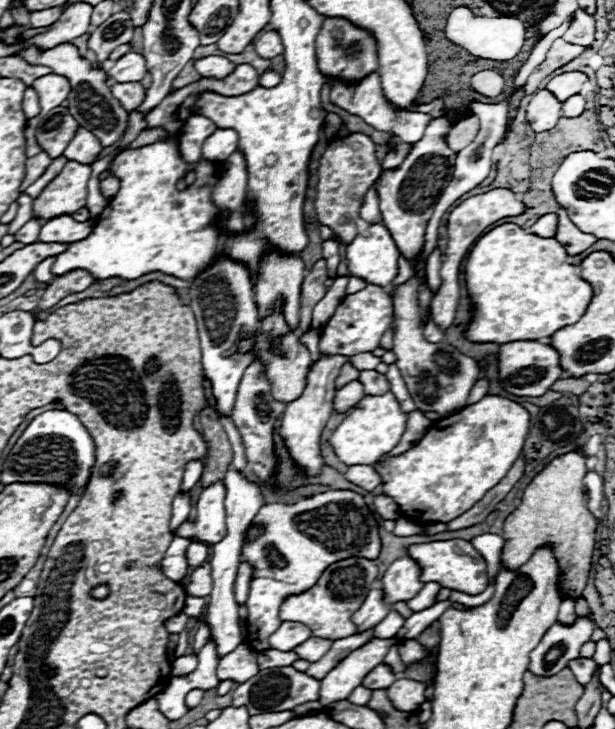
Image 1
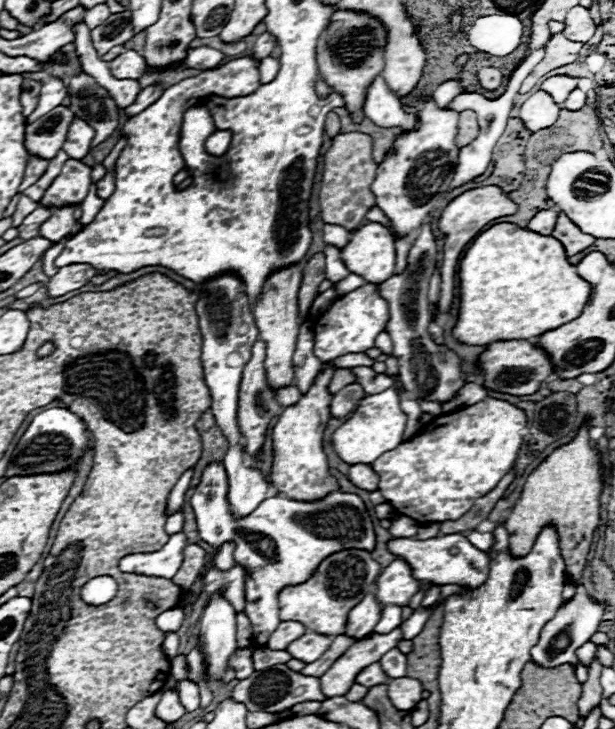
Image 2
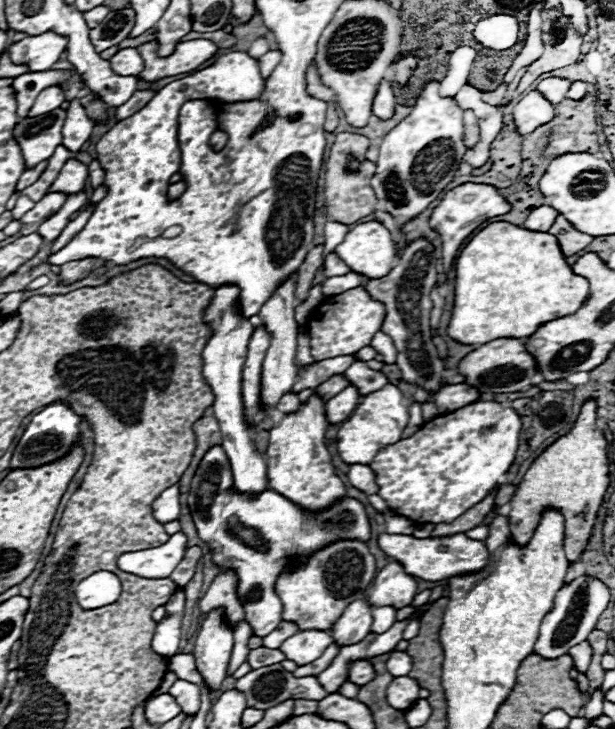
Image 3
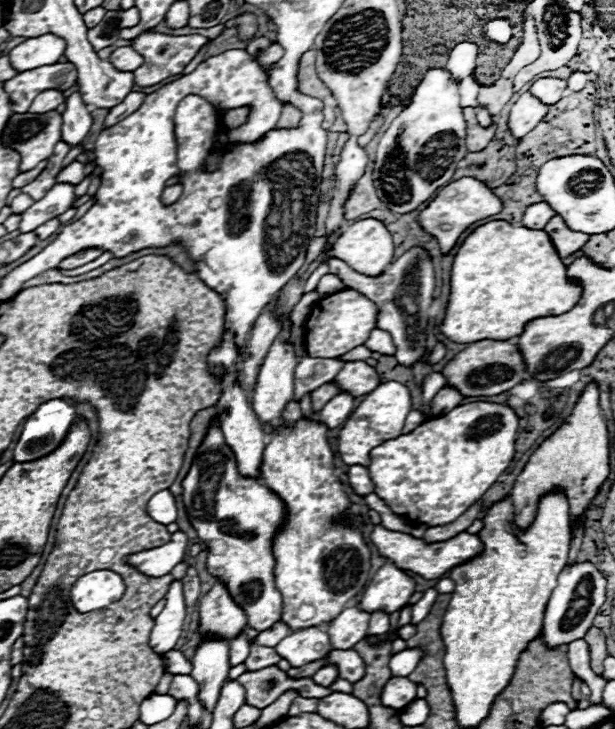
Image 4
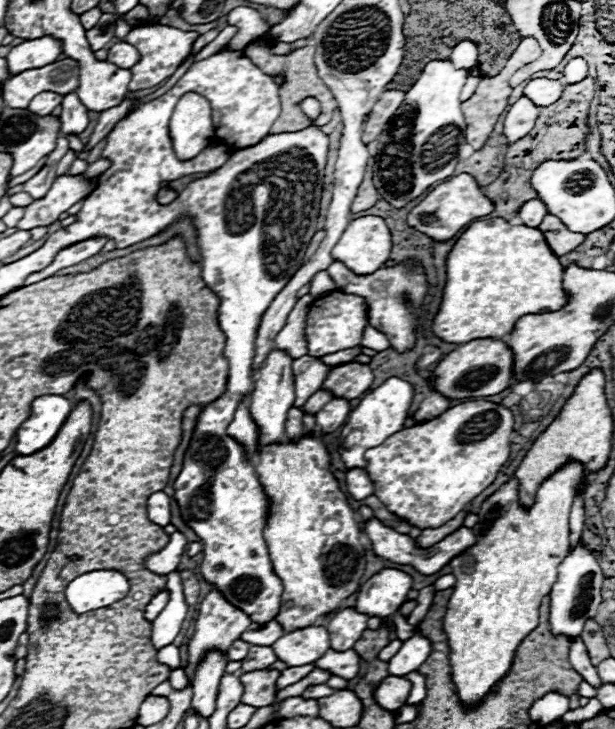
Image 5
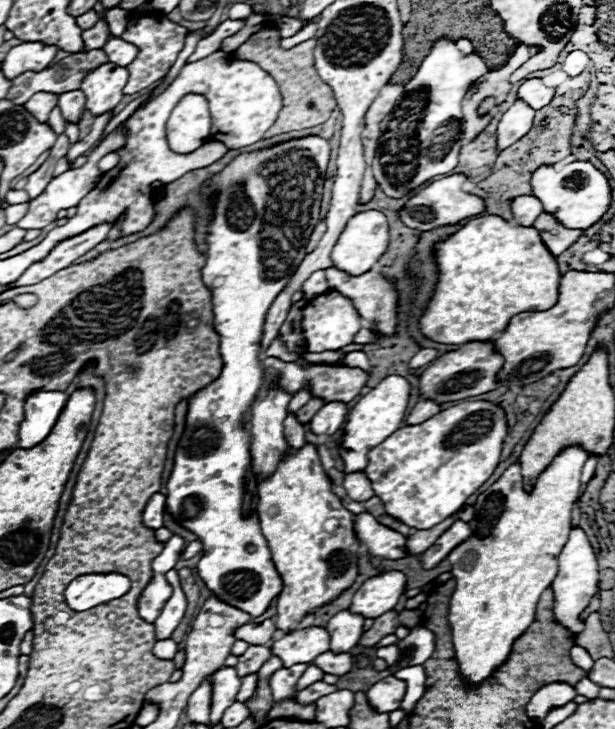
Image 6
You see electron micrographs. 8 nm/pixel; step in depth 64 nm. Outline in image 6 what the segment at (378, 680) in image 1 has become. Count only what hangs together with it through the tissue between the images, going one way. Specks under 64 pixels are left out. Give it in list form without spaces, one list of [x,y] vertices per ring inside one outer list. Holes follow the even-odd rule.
[[[350,652],[346,654],[320,654],[318,658],[314,658],[314,662],[320,670],[324,670],[326,674],[334,674],[334,676],[344,676],[352,670],[352,664],[354,664],[354,656]]]

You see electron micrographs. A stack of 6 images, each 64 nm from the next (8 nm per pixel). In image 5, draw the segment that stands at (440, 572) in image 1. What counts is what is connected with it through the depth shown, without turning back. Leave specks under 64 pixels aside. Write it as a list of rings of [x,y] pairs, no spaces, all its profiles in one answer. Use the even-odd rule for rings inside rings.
[[[376,518],[366,522],[366,536],[370,538],[376,556],[386,558],[386,560],[390,560],[390,562],[394,562],[394,564],[408,564],[408,566],[416,568],[416,570],[418,570],[420,574],[424,574],[424,576],[432,576],[432,574],[440,572],[452,558],[456,558],[458,554],[462,554],[462,550],[466,550],[468,546],[474,546],[474,542],[476,542],[474,532],[468,530],[466,526],[462,526],[462,528],[458,528],[454,534],[446,536],[442,542],[438,542],[438,544],[434,544],[434,546],[430,546],[430,548],[420,548],[420,546],[416,546],[416,540],[414,540],[414,538],[411,538],[408,534],[400,534],[400,532],[384,526],[384,524],[382,524],[380,520],[376,520]]]

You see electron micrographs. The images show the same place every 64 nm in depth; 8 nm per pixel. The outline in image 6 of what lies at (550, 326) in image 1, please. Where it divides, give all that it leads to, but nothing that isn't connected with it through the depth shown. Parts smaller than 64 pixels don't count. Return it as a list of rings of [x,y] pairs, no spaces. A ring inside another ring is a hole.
[[[480,216],[480,218],[474,218],[470,220],[466,226],[458,228],[448,240],[440,242],[436,246],[436,258],[438,258],[438,270],[440,270],[440,278],[438,278],[438,286],[436,286],[436,292],[434,292],[434,298],[432,302],[426,306],[424,310],[424,316],[420,318],[420,328],[422,332],[436,340],[436,342],[442,342],[442,344],[466,344],[466,342],[472,342],[472,340],[496,340],[498,334],[502,334],[510,322],[512,316],[520,314],[520,312],[542,312],[542,310],[548,310],[556,304],[558,300],[558,286],[560,286],[560,268],[558,268],[558,262],[556,258],[550,254],[550,250],[546,248],[546,244],[542,242],[538,230],[534,228],[526,228],[526,226],[510,226],[506,220],[498,218],[498,216]]]

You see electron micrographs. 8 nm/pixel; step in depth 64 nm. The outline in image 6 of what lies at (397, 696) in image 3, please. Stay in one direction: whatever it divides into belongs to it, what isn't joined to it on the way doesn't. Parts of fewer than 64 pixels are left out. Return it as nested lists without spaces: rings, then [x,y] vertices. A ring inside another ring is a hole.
[[[388,676],[380,682],[376,682],[374,686],[370,686],[366,690],[370,704],[378,710],[378,712],[392,712],[400,708],[400,702],[406,694],[406,682],[398,680],[394,676]]]

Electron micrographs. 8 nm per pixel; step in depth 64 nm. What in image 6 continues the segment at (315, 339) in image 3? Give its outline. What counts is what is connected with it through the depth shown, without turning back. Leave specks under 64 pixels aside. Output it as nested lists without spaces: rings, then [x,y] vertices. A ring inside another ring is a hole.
[[[326,292],[322,296],[312,298],[304,308],[304,320],[302,320],[302,334],[306,338],[306,350],[308,352],[324,352],[324,350],[340,350],[354,342],[354,336],[362,328],[362,318],[356,312],[350,298],[338,294],[338,292]]]

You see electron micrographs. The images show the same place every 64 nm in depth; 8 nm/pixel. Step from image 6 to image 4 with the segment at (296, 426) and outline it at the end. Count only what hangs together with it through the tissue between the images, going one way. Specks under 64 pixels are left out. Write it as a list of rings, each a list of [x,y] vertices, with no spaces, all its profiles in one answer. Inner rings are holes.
[[[290,400],[290,402],[284,406],[284,410],[282,410],[282,418],[284,418],[284,422],[288,422],[288,424],[296,422],[300,416],[302,416],[302,412],[300,412],[300,404],[298,404],[296,400]]]

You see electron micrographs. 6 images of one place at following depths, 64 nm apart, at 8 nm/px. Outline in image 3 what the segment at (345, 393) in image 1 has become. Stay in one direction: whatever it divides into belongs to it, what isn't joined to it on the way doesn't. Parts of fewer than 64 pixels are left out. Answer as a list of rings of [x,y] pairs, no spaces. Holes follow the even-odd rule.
[[[354,386],[344,388],[340,394],[336,394],[334,398],[330,398],[330,400],[326,402],[328,422],[330,422],[330,424],[344,422],[344,420],[354,412],[354,408],[358,406],[358,402],[360,402],[360,392],[358,392],[358,388],[354,388]]]

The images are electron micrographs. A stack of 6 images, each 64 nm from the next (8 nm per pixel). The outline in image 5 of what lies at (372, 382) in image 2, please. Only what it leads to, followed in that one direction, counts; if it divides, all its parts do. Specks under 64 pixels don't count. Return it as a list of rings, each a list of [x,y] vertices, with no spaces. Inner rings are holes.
[[[348,362],[348,364],[336,366],[330,372],[330,376],[324,380],[322,388],[332,390],[334,396],[352,400],[352,398],[358,398],[360,394],[364,394],[366,390],[370,390],[372,382],[374,382],[374,374],[368,364]]]

